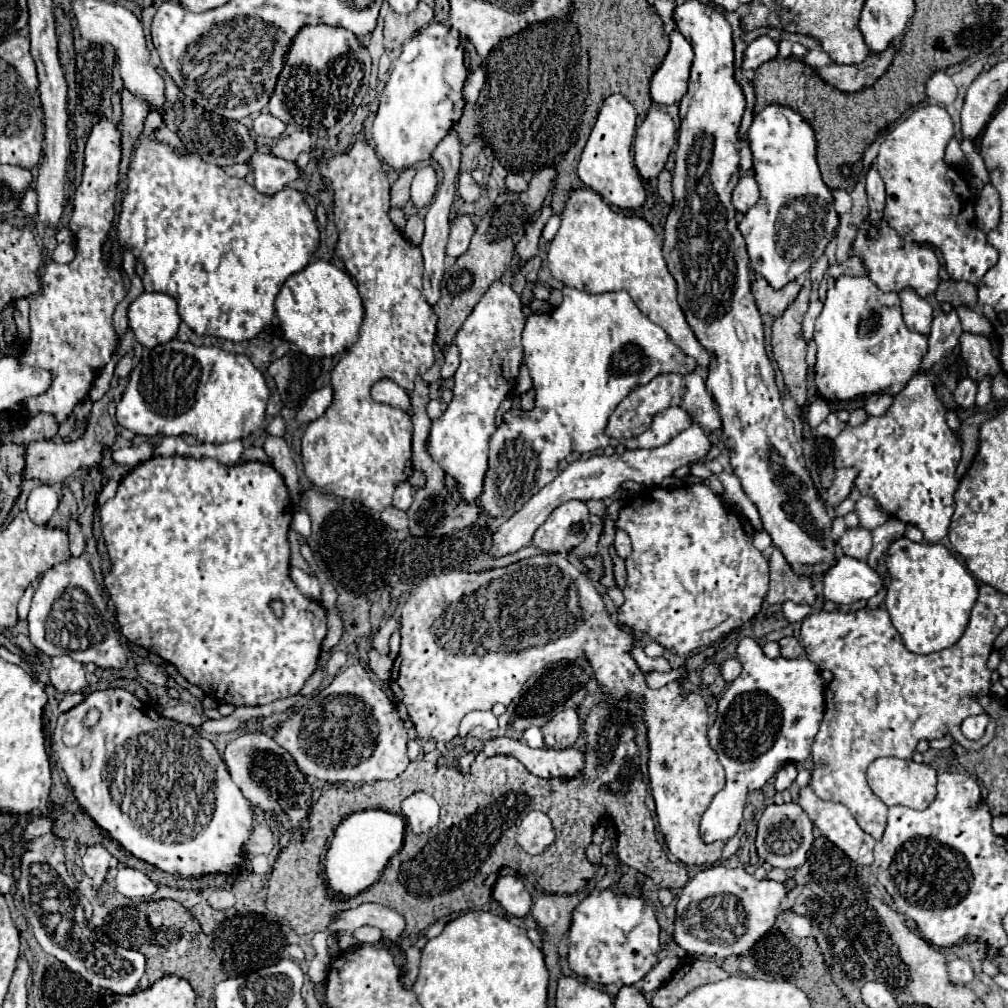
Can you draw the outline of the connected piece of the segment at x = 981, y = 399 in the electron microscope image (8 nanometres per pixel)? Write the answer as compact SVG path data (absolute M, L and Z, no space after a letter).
M986 377L984 381L978 383L978 393L976 393L976 407L986 407L990 403L990 379Z

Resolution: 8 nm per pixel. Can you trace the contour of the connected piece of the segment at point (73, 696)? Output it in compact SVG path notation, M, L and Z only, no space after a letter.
M70 693L70 695L64 695L64 697L62 697L62 701L58 703L58 711L60 711L60 713L64 713L64 711L68 711L68 709L76 707L82 699L84 699L84 695L82 695L82 693Z

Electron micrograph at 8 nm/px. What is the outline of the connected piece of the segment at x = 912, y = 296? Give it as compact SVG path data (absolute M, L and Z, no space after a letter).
M902 289L898 291L902 301L902 315L908 325L908 329L914 329L918 333L928 335L930 333L930 321L932 321L932 307L930 303L920 297L914 289Z

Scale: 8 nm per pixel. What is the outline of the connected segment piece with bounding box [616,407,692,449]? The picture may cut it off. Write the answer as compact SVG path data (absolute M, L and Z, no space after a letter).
M672 407L670 413L664 411L662 415L654 417L650 429L646 429L638 437L616 439L616 443L622 443L626 449L656 449L660 445L666 445L672 437L676 437L690 425L692 425L690 415L680 407Z

